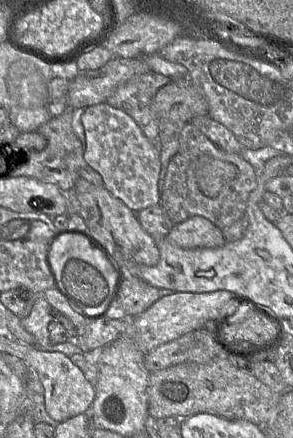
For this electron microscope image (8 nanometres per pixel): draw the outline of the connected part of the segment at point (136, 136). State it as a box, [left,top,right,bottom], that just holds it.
[81,102,160,211]

